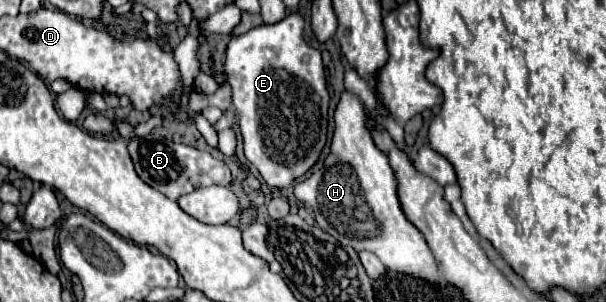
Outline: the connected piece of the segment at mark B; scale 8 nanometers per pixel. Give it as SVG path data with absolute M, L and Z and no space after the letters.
M117 119L117 131L119 135L129 139L129 155L133 159L135 171L137 175L149 183L153 189L161 191L163 195L167 195L171 201L177 201L181 195L187 195L191 191L195 191L197 187L209 187L209 185L229 185L231 183L231 171L229 167L215 159L211 153L207 151L199 151L191 145L185 143L175 143L171 139L165 139L157 133L149 133L145 137L135 137L135 127L123 119Z

